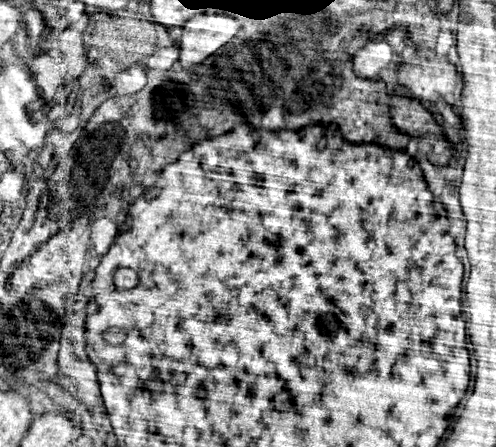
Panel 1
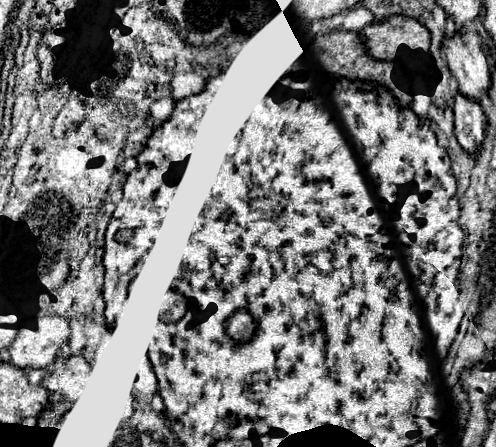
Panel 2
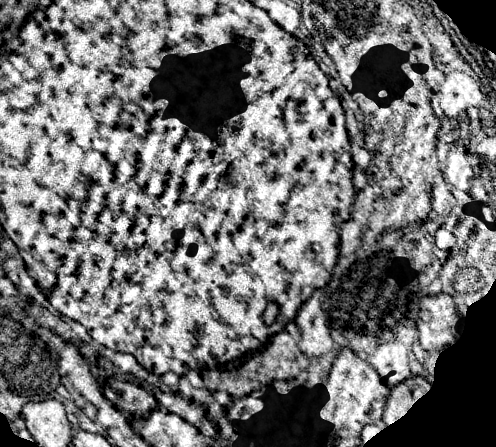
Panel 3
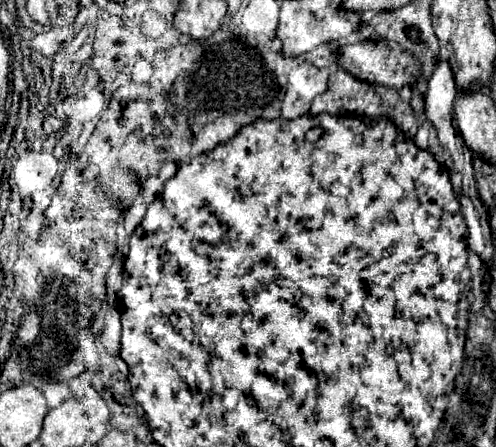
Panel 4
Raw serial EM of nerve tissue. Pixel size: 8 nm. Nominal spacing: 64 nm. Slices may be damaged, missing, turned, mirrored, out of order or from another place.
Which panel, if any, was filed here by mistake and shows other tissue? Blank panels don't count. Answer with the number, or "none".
none

